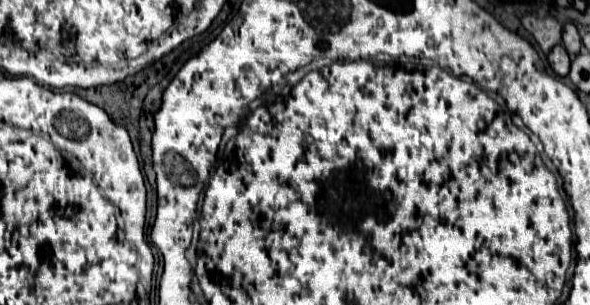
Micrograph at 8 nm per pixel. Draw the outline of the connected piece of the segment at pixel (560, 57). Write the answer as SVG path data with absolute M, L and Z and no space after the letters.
M554 46L552 52L548 54L548 62L550 62L550 68L558 74L558 76L568 76L570 72L570 58L568 58L568 52L564 50L564 46Z

